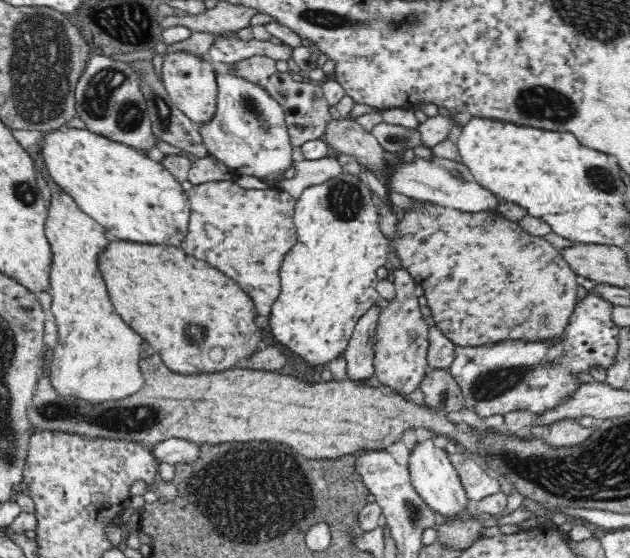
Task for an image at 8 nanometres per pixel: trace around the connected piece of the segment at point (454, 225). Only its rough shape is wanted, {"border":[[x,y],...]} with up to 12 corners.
{"border":[[420,201],[393,250],[454,345],[560,337],[576,274],[500,212]]}

